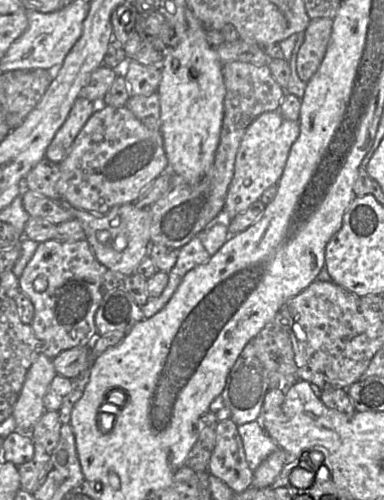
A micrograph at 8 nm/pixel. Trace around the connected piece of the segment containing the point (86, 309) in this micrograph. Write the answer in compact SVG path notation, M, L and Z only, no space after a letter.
M51 239L38 243L34 255L18 278L20 291L29 297L34 306L30 325L38 340L38 353L53 359L65 350L91 345L98 336L95 313L108 292L123 288L124 278L126 277L113 273L97 261L86 239L76 242Z

